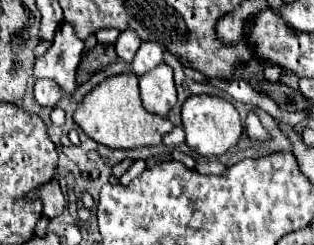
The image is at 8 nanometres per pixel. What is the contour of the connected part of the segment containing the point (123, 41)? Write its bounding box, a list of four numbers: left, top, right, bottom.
[115,30,141,62]

